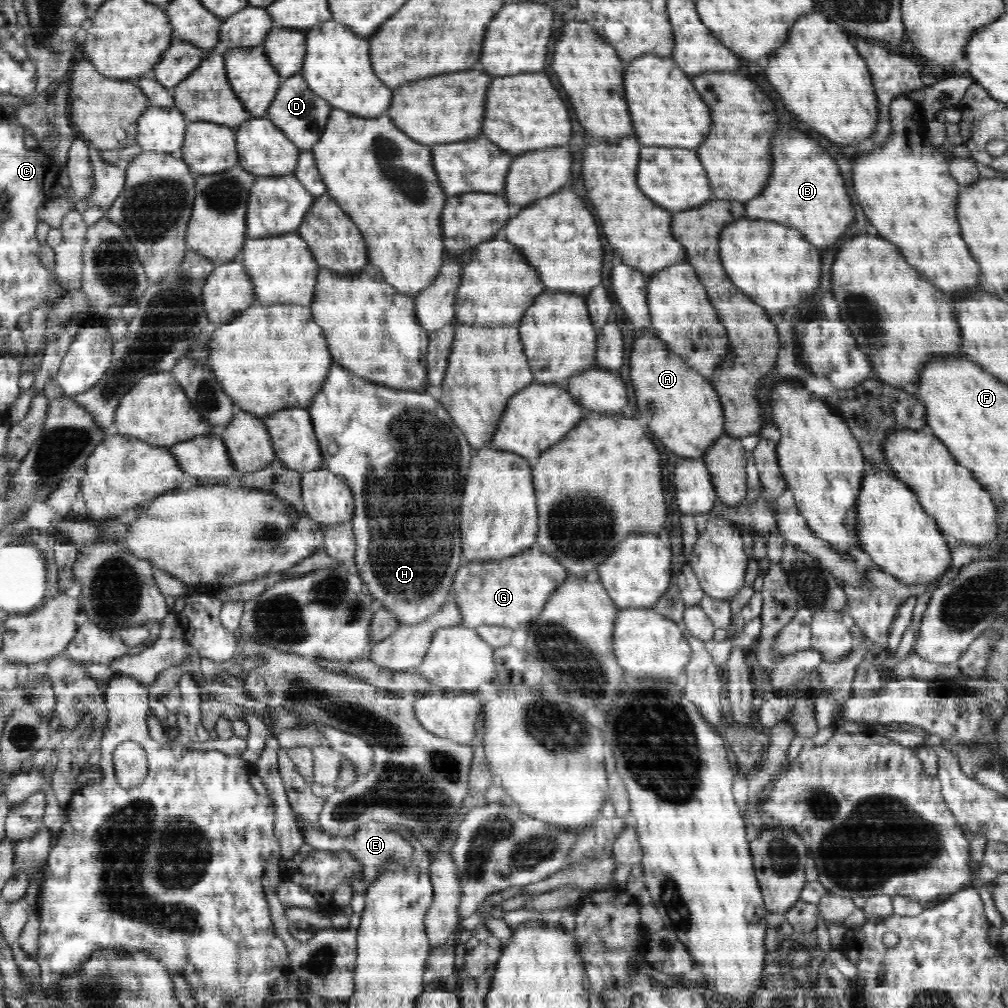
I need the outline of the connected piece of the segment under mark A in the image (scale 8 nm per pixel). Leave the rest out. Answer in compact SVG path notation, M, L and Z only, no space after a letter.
M651 328L636 332L630 356L630 380L636 406L650 432L680 458L703 458L724 434L724 409L716 389L684 363Z

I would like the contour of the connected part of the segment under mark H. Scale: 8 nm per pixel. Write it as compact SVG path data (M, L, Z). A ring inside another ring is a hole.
M339 365L332 366L328 376L324 378L323 386L324 388L320 390L319 394L312 398L312 404L307 409L311 413L314 433L316 433L320 450L323 452L323 468L340 475L346 481L348 487L351 488L352 496L354 496L355 512L352 514L350 522L356 539L354 554L356 568L358 568L358 572L374 600L380 600L382 607L398 619L399 625L413 625L422 622L431 614L438 612L441 605L445 604L446 596L451 591L454 576L461 567L463 550L460 532L460 512L468 469L473 457L470 453L471 445L464 436L462 429L452 420L450 413L442 407L442 403L439 403L436 398L427 394L426 391L398 390L385 387L351 374L347 369Z

